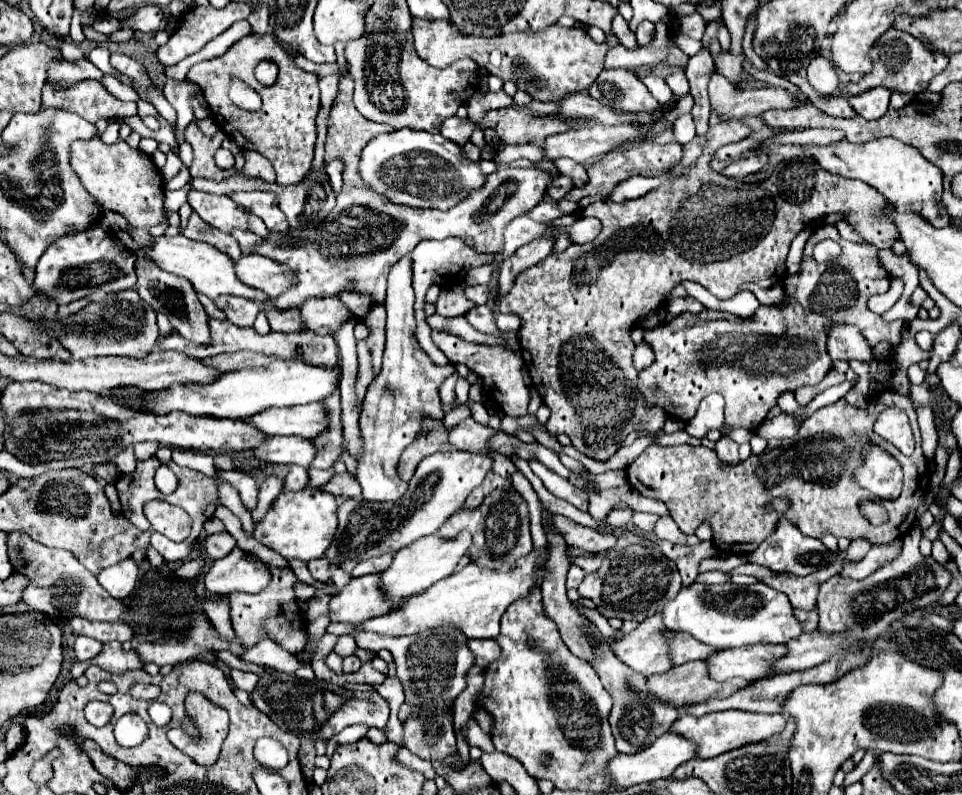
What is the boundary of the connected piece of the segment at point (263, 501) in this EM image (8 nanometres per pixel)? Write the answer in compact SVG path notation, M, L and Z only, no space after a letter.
M268 476L268 478L262 482L260 494L258 494L258 506L256 506L256 510L252 512L254 522L258 522L258 520L266 514L266 510L268 510L270 504L272 504L272 500L282 492L282 486L284 486L284 480L278 478L278 476Z

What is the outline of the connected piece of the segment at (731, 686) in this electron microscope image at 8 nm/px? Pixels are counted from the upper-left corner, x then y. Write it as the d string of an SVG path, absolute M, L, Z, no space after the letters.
M702 660L674 666L664 674L650 676L648 682L646 682L648 694L652 694L660 702L676 706L676 708L686 708L690 704L700 704L700 702L706 702L706 700L712 700L712 698L728 698L746 684L748 684L748 680L744 680L744 678L732 678L732 682L714 682L714 680L710 680L708 670L706 670Z

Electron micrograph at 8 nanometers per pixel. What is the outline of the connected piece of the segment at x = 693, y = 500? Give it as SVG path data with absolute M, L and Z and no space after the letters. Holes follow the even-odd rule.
M882 390L880 394L874 394L870 396L870 404L866 410L858 410L854 406L850 406L844 398L840 398L838 402L834 404L828 404L820 410L816 410L812 416L808 416L802 424L802 428L798 430L796 438L790 440L790 442L782 442L780 446L774 446L774 448L766 448L760 456L750 456L748 460L736 464L736 466L730 466L730 464L724 464L716 458L716 452L706 448L706 446L688 446L688 444L682 444L682 446L668 446L668 448L662 448L662 446L648 446L630 466L628 466L628 482L634 490L638 490L642 496L650 496L650 498L656 498L660 502L664 502L670 510L670 516L674 518L674 522L678 524L678 528L684 532L684 534L694 534L694 530L702 524L702 522L708 522L710 528L712 528L712 540L716 544L716 548L724 554L734 554L734 552L752 552L760 542L764 542L766 536L770 536L776 526L778 526L778 514L766 514L764 512L764 504L770 500L770 498L788 498L790 500L790 512L788 512L788 522L792 522L796 528L800 528L800 532L804 536L812 536L812 538L820 538L824 530L830 530L836 538L840 536L846 536L850 540L858 538L858 536L864 536L868 538L872 544L888 544L892 542L894 538L900 538L904 536L910 528L912 528L912 522L916 522L916 506L920 504L926 488L928 488L928 462L922 454L922 448L920 448L920 428L918 428L918 422L916 422L916 412L912 410L910 406L910 400L906 396L900 396L892 390ZM890 406L898 406L902 410L908 412L908 416L914 416L910 418L910 426L914 430L914 438L916 438L916 450L914 454L910 456L904 456L894 444L890 444L880 438L872 426L878 418L878 414ZM858 436L866 436L870 440L876 440L875 442L885 450L888 450L904 468L904 486L902 486L902 494L894 500L894 502L880 502L876 500L878 504L882 504L888 512L888 520L882 524L882 526L872 526L862 510L860 510L860 500L864 498L872 498L864 488L856 486L856 482L852 480L852 472L856 468L856 462L858 462ZM924 472L924 492L922 492L922 486L920 486L920 474Z

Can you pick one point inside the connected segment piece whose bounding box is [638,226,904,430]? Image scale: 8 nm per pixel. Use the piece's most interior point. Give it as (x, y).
(784, 346)

